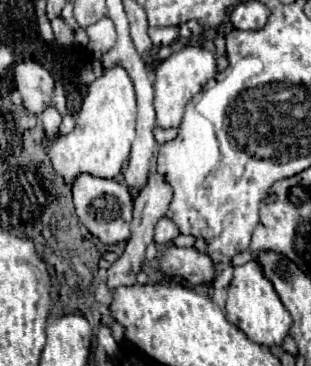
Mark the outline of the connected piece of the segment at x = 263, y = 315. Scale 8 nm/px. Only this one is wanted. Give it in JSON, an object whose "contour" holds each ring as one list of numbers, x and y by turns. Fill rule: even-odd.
{"contour":[[256,256,250,262,234,268,234,278,228,286,228,296,226,296,226,316,228,322,236,324,250,340,268,348,280,346,282,340,288,336,292,318,284,308,282,300,278,298,272,282,264,276,262,264,258,262]]}

